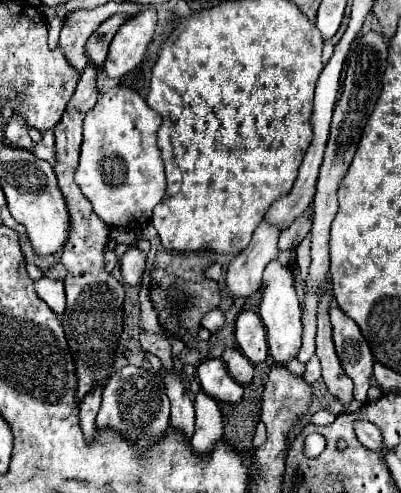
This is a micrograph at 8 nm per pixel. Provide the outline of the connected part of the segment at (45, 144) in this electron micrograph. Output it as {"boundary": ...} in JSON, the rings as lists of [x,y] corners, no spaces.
{"boundary":[[[51,131],[43,133],[43,139],[33,147],[33,153],[37,155],[37,159],[49,161],[51,165],[55,163],[55,139],[53,139]]]}

